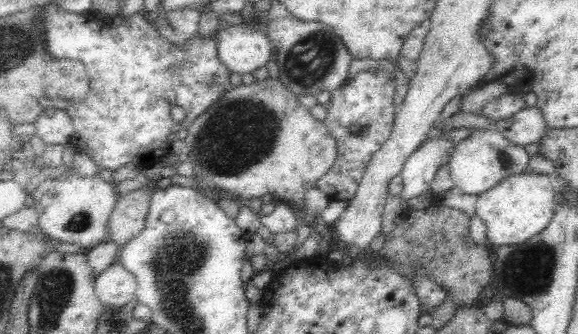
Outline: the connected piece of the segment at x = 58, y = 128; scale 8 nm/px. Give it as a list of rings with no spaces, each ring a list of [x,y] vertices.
[[[42,110],[33,122],[36,135],[46,145],[64,145],[74,133],[74,125],[70,115],[64,110]]]

